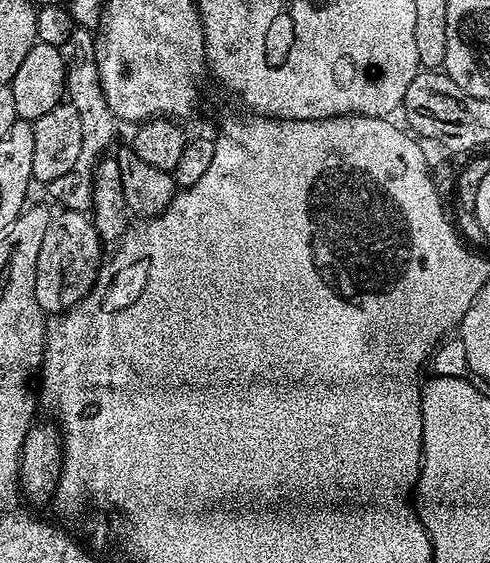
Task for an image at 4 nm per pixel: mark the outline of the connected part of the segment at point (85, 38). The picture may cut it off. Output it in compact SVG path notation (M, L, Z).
M73 34L60 48L60 52L66 62L65 96L68 103L77 110L77 114L81 115L81 152L77 154L77 162L73 162L73 170L51 183L49 192L63 203L64 209L87 210L91 207L91 177L95 174L95 166L100 157L110 149L108 146L113 140L117 121L109 110L104 91L101 90L94 37L89 34Z

